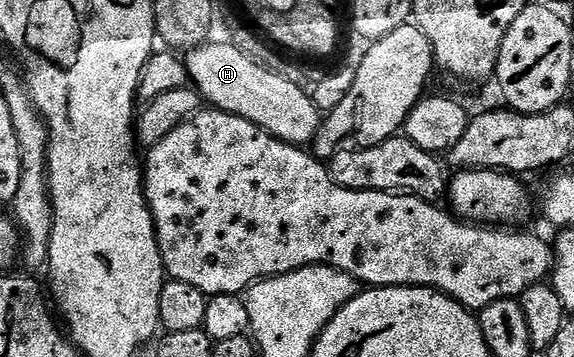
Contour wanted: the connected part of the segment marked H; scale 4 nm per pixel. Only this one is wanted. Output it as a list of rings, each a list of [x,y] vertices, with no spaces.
[[[204,42],[198,48],[190,49],[185,63],[190,83],[199,89],[200,96],[212,109],[245,118],[286,144],[307,146],[314,141],[321,113],[304,85],[281,78],[281,74],[259,64],[252,56],[246,56],[230,42],[211,43]]]

